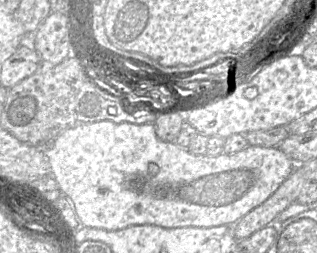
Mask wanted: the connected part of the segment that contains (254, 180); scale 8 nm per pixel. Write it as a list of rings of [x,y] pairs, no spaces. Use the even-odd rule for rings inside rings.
[[[100,121],[78,124],[59,134],[46,148],[46,157],[51,167],[51,175],[59,185],[62,193],[71,200],[76,215],[85,227],[98,228],[107,231],[117,231],[132,225],[156,225],[163,228],[201,227],[208,228],[222,225],[235,225],[238,220],[254,208],[266,201],[293,172],[296,164],[279,147],[261,147],[248,145],[243,150],[233,153],[221,153],[218,156],[195,155],[187,148],[180,147],[176,142],[164,142],[155,132],[154,123],[132,124],[128,122],[114,123]]]

